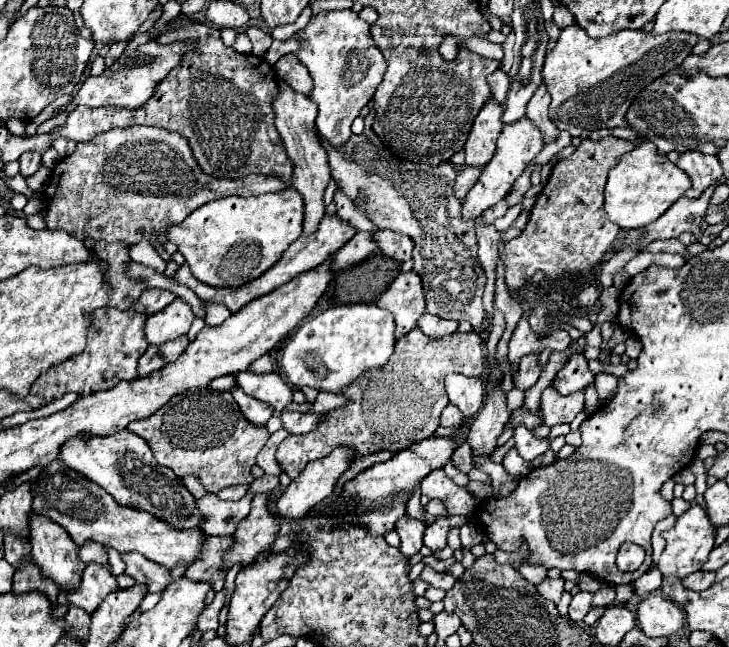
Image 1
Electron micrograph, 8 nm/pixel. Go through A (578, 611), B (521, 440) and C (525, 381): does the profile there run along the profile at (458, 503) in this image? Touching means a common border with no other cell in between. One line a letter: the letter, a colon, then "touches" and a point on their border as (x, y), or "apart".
A: apart
B: apart
C: apart

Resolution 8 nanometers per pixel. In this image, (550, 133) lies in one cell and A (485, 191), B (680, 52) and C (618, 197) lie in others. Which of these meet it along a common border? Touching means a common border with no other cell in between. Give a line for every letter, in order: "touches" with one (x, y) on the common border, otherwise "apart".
A: touches (536, 127)
B: touches (549, 105)
C: apart

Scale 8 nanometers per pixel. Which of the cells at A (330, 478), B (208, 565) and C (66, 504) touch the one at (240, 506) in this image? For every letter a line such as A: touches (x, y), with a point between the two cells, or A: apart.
A: apart
B: touches (220, 535)
C: touches (203, 531)

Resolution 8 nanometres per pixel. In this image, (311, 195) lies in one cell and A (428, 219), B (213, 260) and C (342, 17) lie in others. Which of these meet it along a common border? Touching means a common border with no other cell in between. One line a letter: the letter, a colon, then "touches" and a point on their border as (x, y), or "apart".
A: touches (327, 157)
B: touches (303, 206)
C: touches (315, 115)

